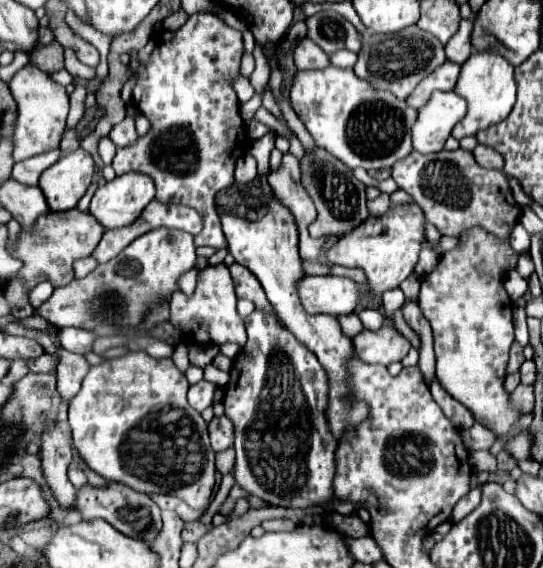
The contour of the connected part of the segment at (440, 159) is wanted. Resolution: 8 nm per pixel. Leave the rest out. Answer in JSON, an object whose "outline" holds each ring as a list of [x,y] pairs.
{"outline":[[[442,149],[430,155],[412,151],[410,157],[404,157],[392,167],[392,179],[400,189],[412,195],[426,219],[434,223],[442,235],[458,237],[464,229],[480,225],[498,237],[508,237],[520,219],[520,207],[512,197],[508,177],[500,171],[480,167],[474,155],[464,149]]]}

